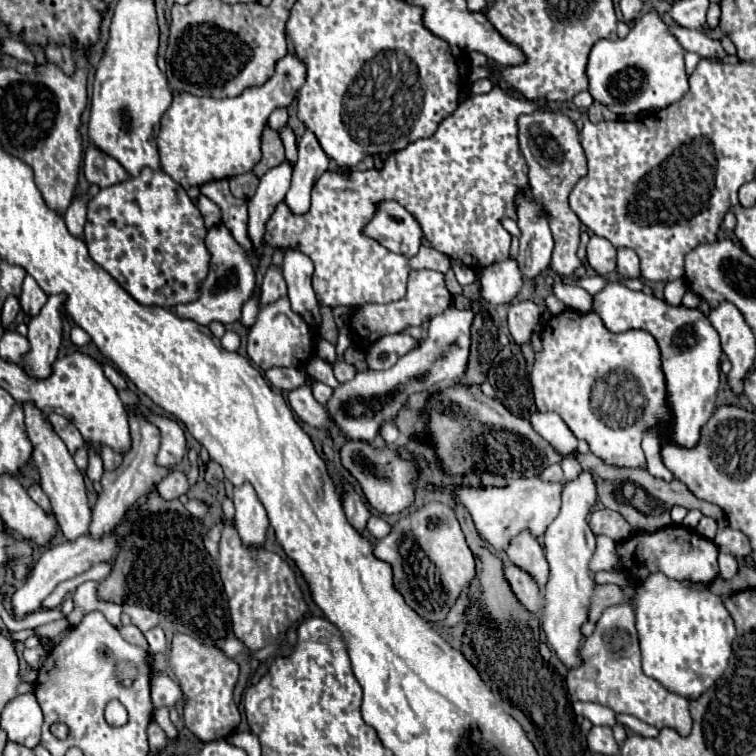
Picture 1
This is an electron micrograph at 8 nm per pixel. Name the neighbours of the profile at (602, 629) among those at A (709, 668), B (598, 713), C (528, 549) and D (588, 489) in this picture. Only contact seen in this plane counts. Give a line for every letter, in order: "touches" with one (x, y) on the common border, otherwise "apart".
A: touches (641, 653)
B: touches (596, 702)
C: apart
D: touches (578, 656)

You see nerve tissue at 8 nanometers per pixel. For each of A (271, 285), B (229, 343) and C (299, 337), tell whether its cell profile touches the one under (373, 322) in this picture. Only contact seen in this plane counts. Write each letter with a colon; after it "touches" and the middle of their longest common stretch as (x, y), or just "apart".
A: apart
B: apart
C: apart

